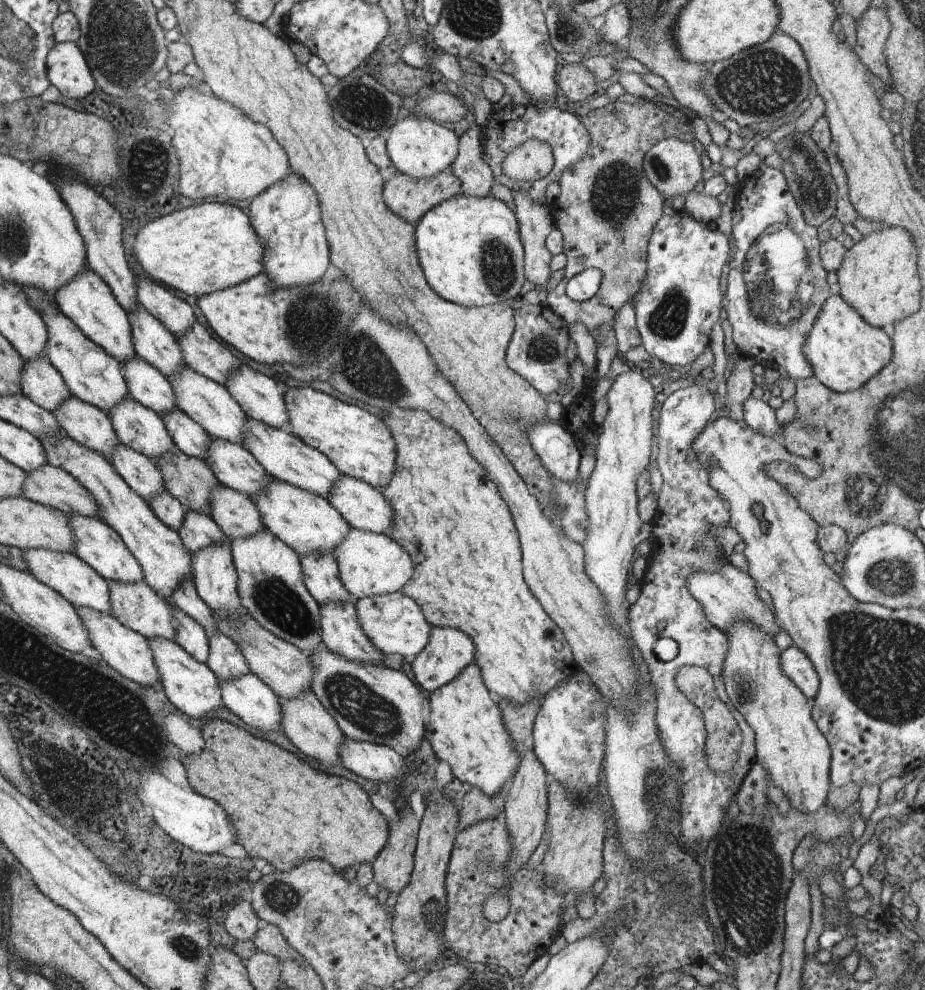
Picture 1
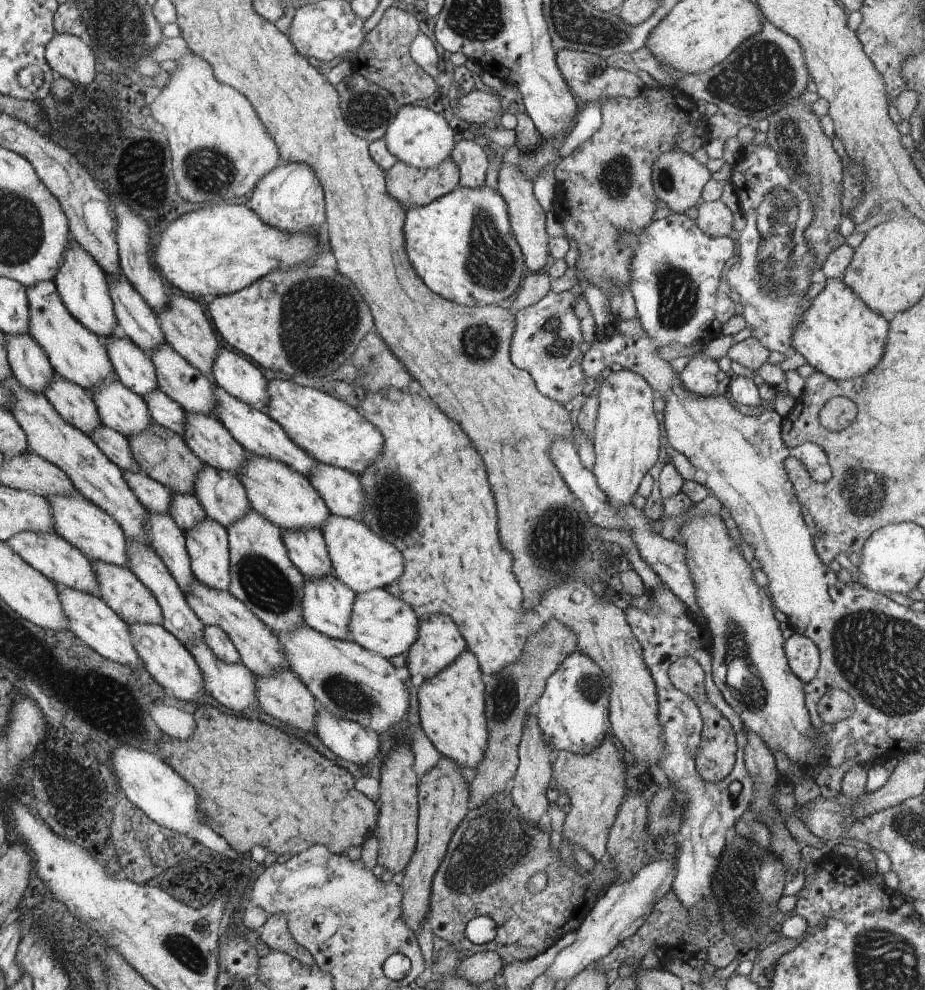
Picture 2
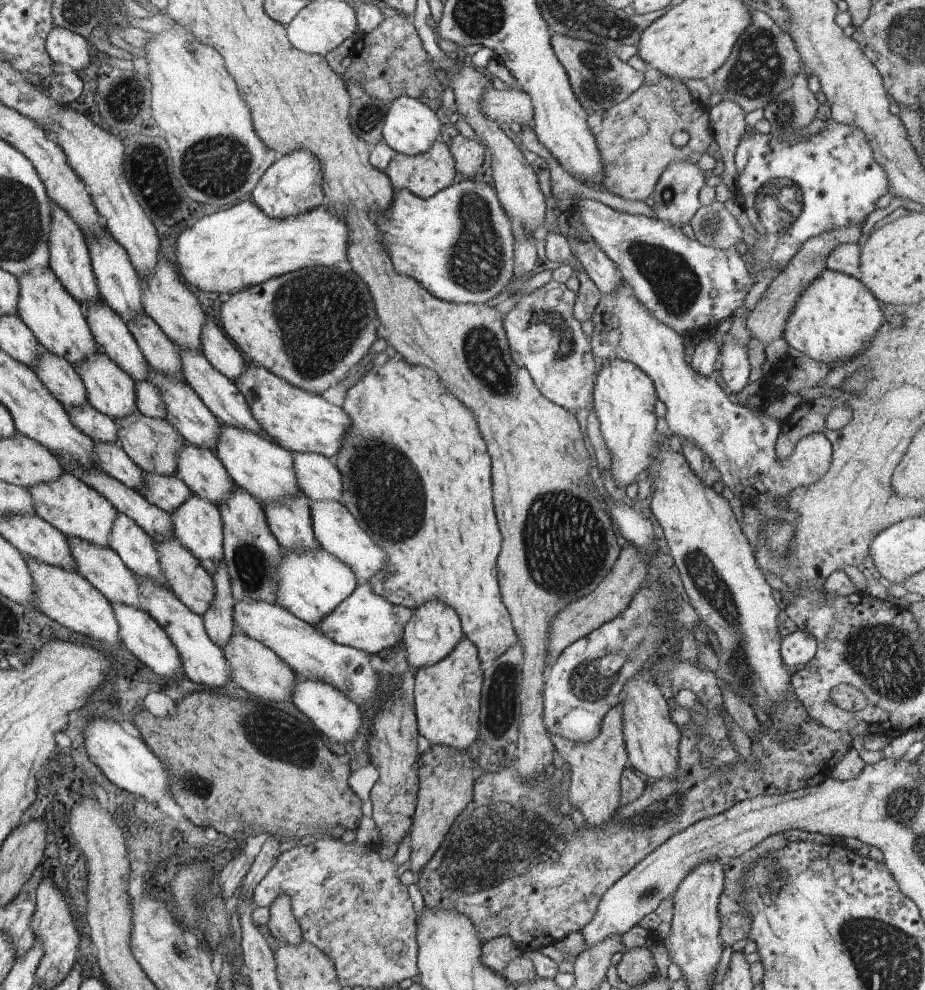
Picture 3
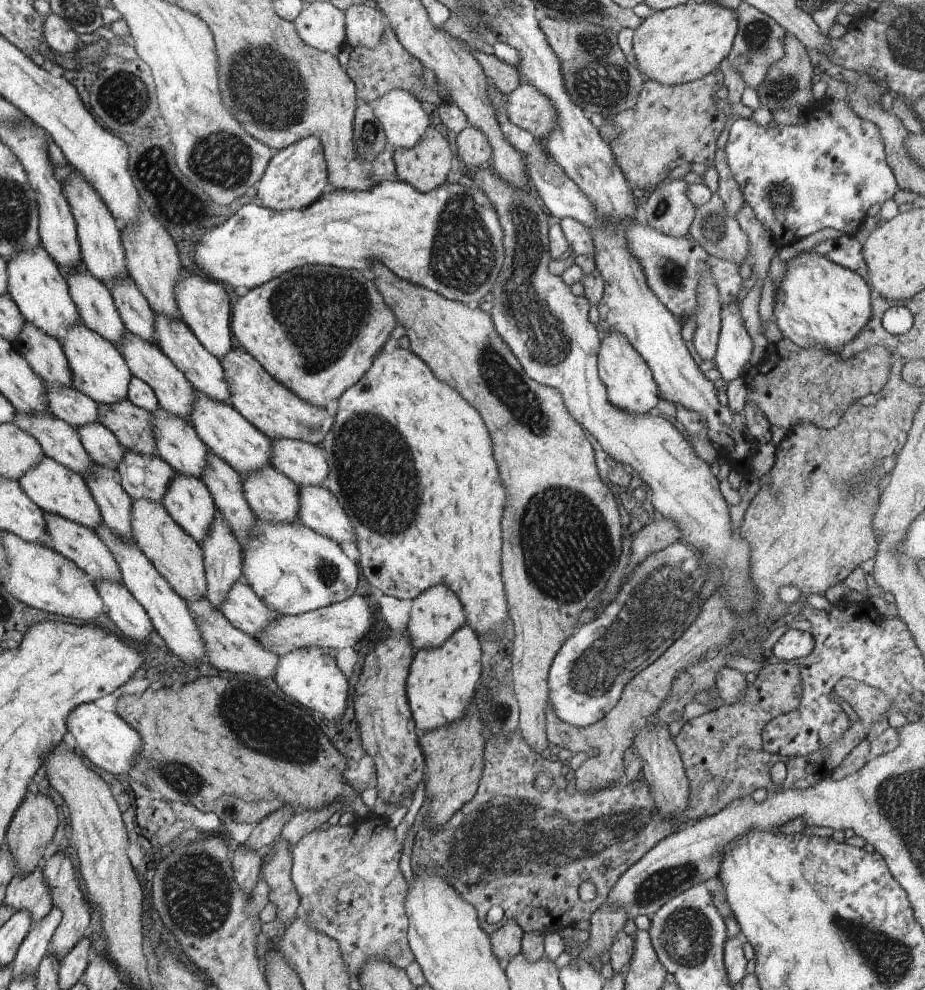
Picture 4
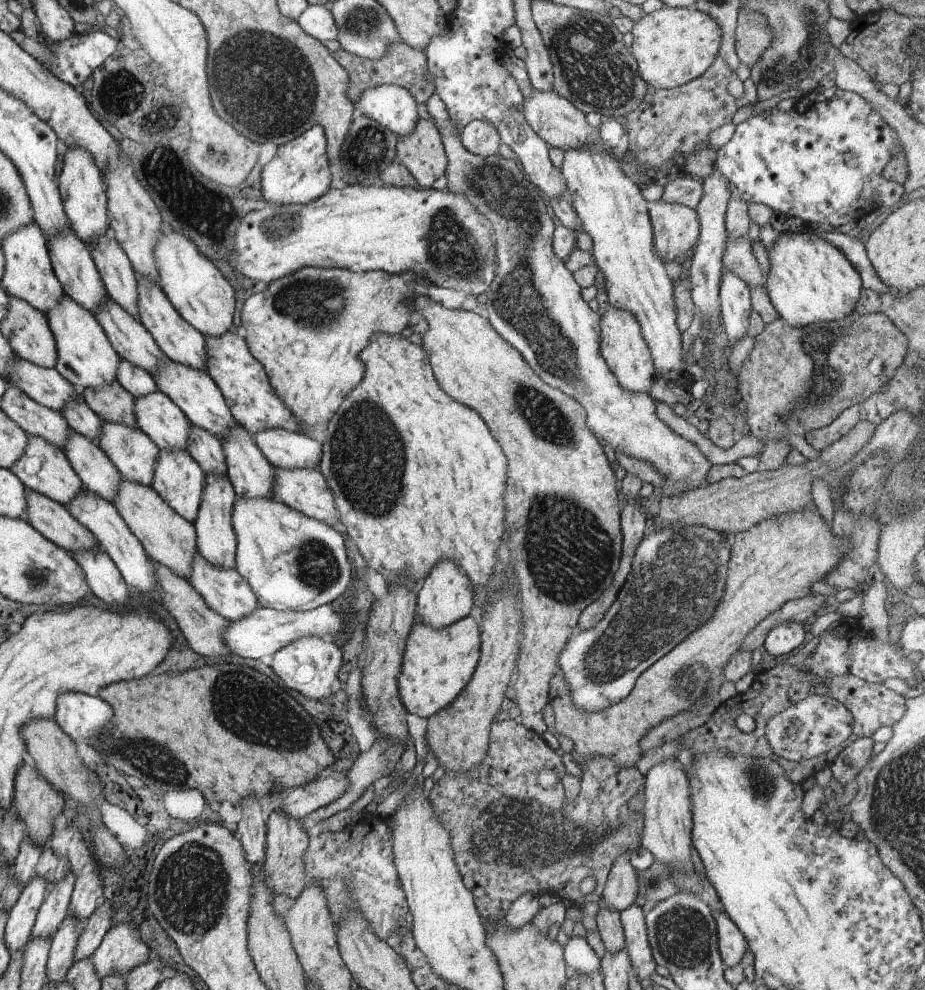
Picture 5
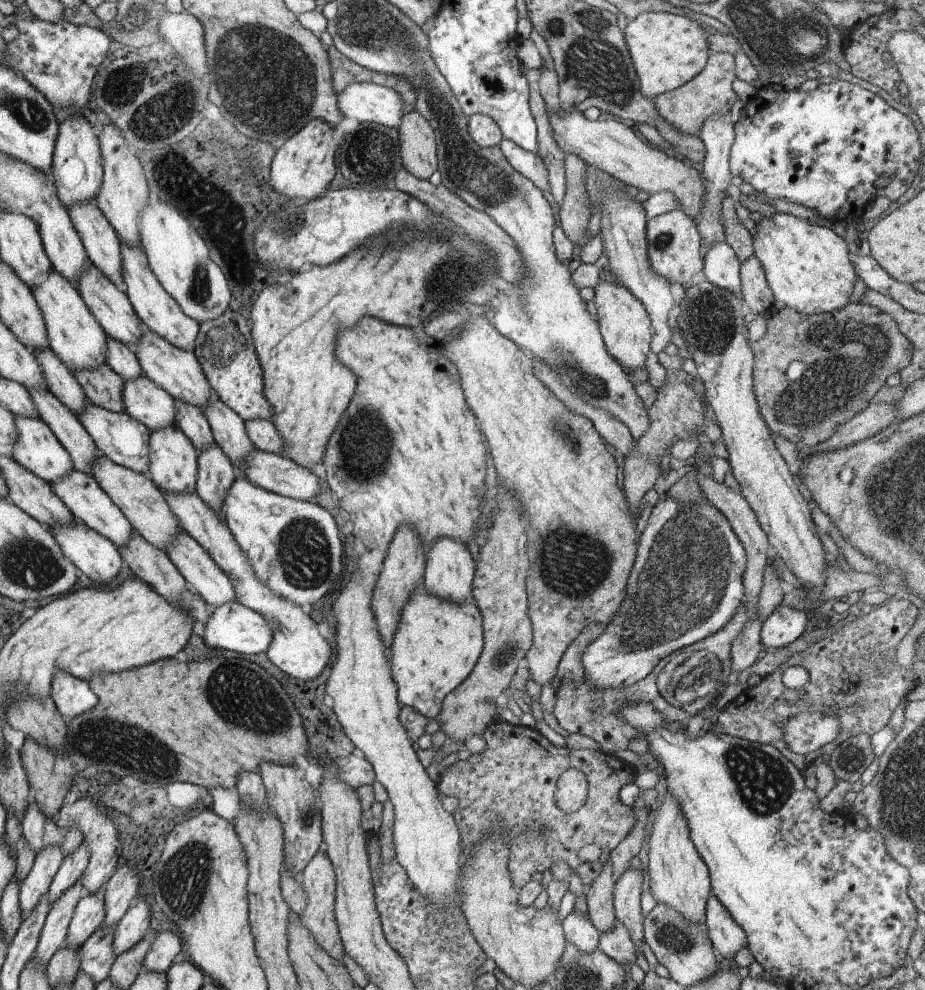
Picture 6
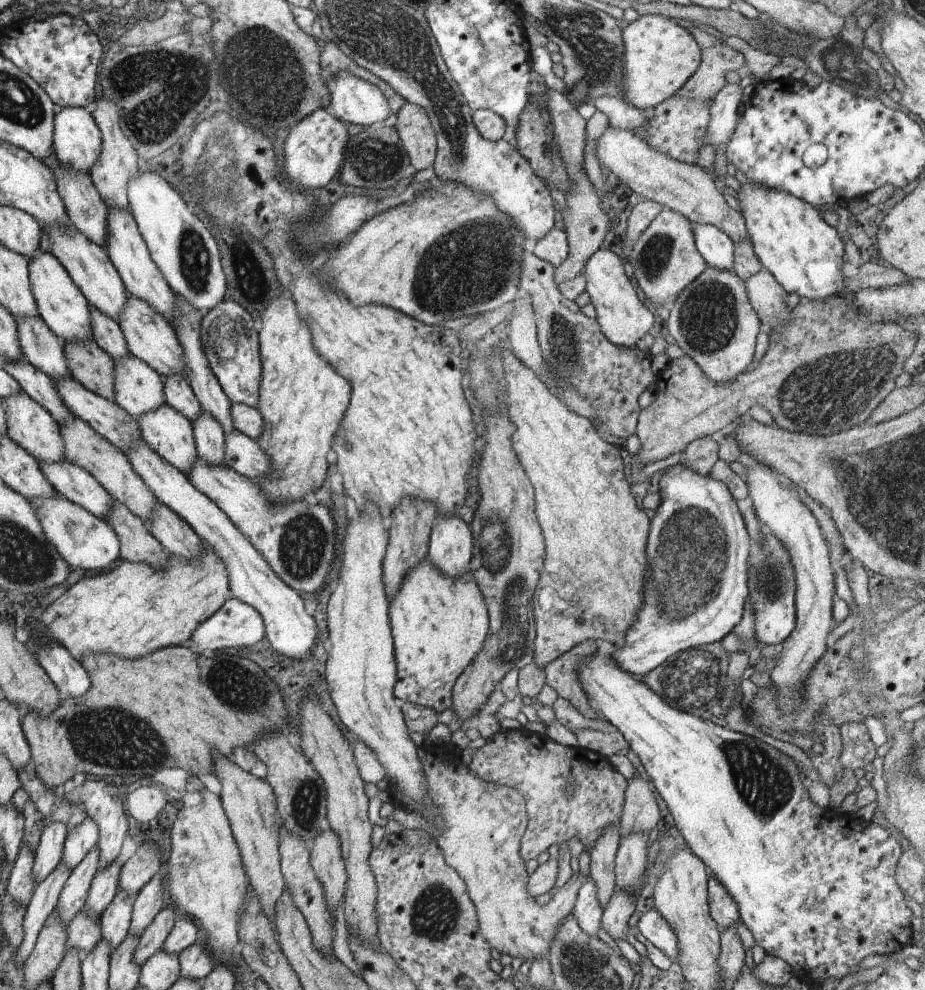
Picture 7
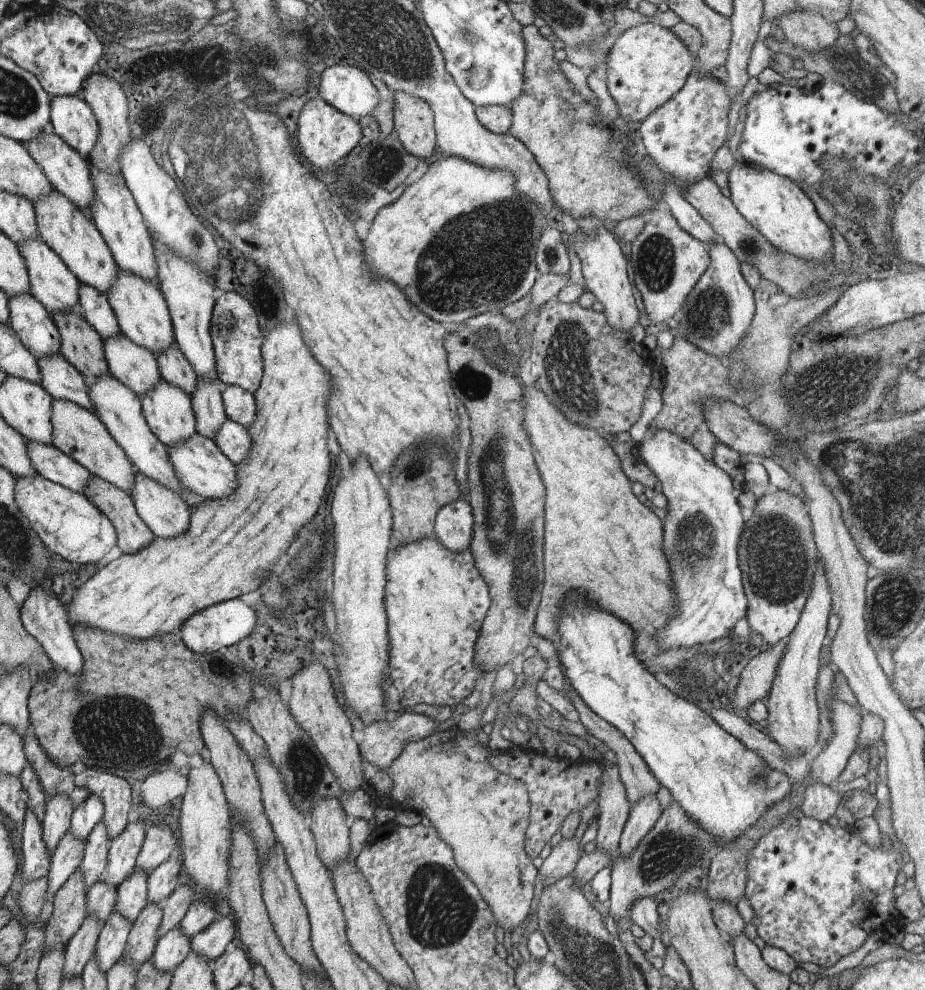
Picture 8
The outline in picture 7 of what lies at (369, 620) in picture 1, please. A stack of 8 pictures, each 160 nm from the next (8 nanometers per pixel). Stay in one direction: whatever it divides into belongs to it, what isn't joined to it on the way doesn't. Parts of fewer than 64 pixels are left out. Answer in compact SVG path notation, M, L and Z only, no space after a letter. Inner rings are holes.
M230 598L224 606L218 609L210 618L201 622L192 633L192 642L196 648L210 650L210 652L227 652L232 649L246 649L254 646L256 642L264 640L267 636L266 623L263 615L253 606L242 602L240 599Z

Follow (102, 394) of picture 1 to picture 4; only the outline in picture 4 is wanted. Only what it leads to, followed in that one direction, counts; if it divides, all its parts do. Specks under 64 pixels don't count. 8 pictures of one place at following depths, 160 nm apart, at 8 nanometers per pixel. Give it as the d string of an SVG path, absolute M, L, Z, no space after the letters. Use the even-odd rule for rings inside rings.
M41 244L21 250L8 261L8 294L19 306L23 318L56 337L61 344L66 329L80 322L77 306L74 299L70 298L71 294L68 294L66 281L51 254Z

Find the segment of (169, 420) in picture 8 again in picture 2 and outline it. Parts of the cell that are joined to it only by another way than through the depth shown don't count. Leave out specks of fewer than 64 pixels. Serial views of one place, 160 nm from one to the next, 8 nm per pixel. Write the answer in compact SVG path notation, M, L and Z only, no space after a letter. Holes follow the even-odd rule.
M206 516L184 534L193 576L213 589L228 591L231 585L231 553L230 532L227 527Z

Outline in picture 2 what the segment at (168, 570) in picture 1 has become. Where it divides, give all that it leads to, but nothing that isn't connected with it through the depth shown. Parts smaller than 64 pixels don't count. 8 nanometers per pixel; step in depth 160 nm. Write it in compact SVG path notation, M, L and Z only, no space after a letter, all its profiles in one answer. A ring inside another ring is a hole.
M13 374L2 382L2 385L8 393L11 392L9 410L23 427L30 451L48 459L59 466L60 470L65 471L76 490L116 518L128 539L142 541L150 547L143 529L148 510L128 486L123 469L103 453L103 449L90 434L65 421L44 393L25 388Z

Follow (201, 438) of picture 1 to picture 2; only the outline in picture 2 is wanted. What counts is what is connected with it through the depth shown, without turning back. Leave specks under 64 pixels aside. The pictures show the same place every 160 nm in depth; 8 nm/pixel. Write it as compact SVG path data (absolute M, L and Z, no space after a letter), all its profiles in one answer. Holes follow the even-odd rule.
M159 386L151 393L145 394L143 398L146 400L152 420L183 436L185 412L175 400Z

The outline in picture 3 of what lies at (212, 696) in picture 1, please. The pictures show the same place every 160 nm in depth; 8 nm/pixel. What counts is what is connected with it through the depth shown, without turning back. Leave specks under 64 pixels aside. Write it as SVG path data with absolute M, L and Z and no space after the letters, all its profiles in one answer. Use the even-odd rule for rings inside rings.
M111 603L114 608L115 617L119 623L119 633L121 642L140 662L151 668L158 676L172 680L179 680L183 676L182 663L179 651L175 644L168 638L167 631L160 626L143 608L124 603Z

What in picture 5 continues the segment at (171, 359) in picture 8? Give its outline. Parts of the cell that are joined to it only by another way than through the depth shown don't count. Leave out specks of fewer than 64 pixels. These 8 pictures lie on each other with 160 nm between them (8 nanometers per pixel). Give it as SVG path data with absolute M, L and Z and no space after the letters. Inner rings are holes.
M192 424L186 450L203 467L205 474L227 472L222 440L209 430Z

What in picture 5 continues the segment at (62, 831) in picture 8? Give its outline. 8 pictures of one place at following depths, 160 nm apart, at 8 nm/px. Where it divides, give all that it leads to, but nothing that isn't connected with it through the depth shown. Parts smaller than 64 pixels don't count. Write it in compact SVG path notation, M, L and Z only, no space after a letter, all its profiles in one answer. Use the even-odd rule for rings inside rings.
M46 877L33 878L25 884L18 900L9 910L5 941L10 952L20 950L30 940L31 930L49 887Z

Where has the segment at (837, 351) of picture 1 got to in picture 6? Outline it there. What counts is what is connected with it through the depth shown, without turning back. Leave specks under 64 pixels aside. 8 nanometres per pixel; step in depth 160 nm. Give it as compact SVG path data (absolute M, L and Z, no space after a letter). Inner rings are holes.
M776 209L774 212L772 216L764 217L755 224L753 249L755 257L765 270L768 286L775 296L777 306L786 306L805 315L832 312L846 306L857 277L857 272L848 257L846 241L836 235L832 229L816 225L812 220L802 219Z

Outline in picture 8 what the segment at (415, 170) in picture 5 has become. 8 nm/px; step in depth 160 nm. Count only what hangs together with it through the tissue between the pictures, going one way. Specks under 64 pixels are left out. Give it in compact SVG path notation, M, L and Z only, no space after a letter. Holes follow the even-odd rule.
M396 91L393 108L393 123L397 137L406 152L423 160L432 159L437 146L435 133L435 114L419 96Z

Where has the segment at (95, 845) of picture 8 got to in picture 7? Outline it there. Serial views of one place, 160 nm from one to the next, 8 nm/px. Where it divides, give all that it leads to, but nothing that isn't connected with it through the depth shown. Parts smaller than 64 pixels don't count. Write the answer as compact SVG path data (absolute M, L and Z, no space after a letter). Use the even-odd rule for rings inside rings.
M98 844L85 854L85 857L73 868L64 888L61 890L56 911L68 926L77 912L84 910L92 879L99 872Z

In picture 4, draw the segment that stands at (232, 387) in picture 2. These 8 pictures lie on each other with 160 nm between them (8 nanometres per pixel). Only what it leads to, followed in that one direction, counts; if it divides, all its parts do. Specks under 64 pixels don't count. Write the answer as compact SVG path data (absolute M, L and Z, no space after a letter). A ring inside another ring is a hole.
M186 272L175 284L175 299L182 320L191 327L192 332L205 347L220 361L231 351L232 331L230 330L230 298L222 283L210 280L208 276Z

